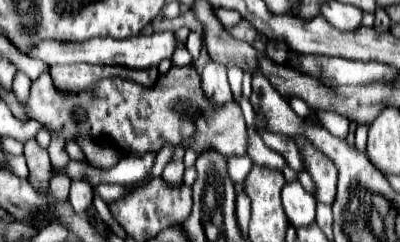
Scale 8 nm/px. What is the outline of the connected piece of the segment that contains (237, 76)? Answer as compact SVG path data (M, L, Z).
M236 66L227 69L228 81L235 100L242 94L243 72Z

